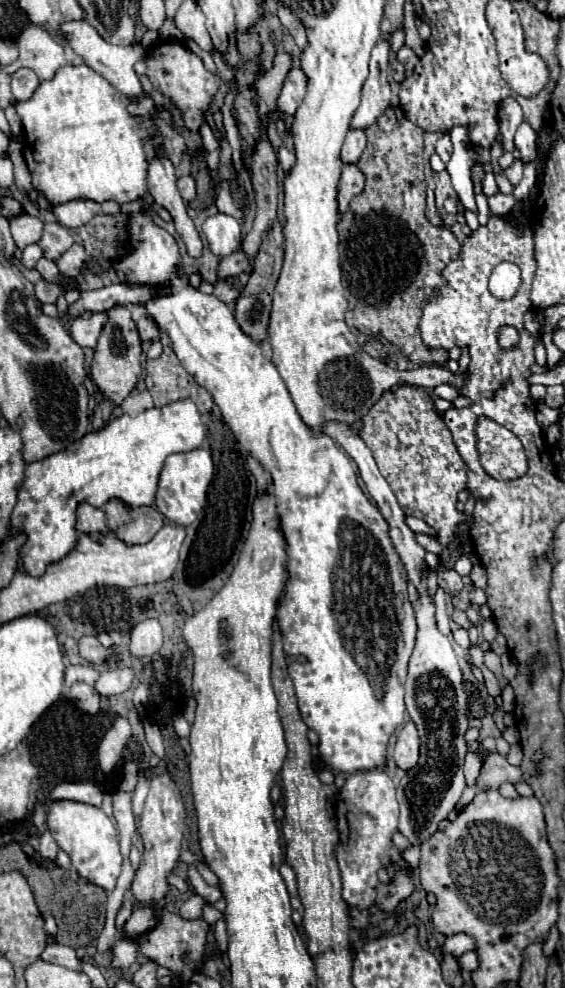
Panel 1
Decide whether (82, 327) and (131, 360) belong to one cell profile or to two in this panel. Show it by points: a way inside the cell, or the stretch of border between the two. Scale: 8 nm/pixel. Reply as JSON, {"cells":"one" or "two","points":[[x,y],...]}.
{"cells":"two","points":[[95,349],[99,336],[101,335],[103,326],[105,326],[105,322],[107,322],[107,315],[104,312]]}

